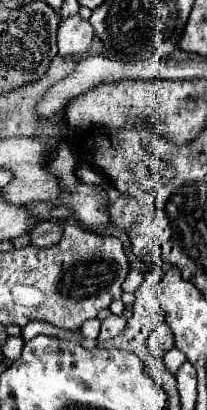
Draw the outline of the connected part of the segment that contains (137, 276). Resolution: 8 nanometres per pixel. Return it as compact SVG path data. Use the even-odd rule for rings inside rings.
M131 269L125 283L123 283L123 291L135 291L143 281L143 273L139 269Z

